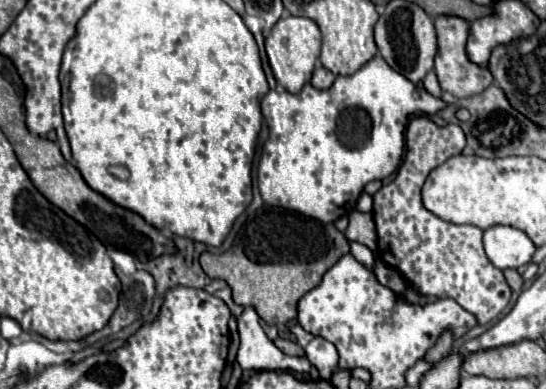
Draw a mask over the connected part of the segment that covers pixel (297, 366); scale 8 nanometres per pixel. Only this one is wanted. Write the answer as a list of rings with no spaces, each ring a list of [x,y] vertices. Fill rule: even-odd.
[[[247,307],[239,319],[239,335],[241,345],[237,351],[237,363],[241,369],[307,373],[311,367],[305,357],[291,357],[277,349],[275,343],[265,335],[263,327],[259,325],[259,317],[251,307]]]

